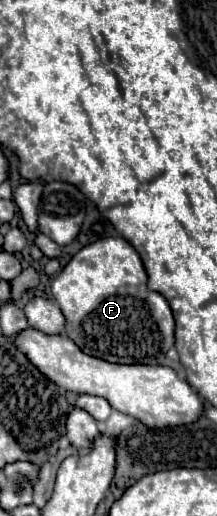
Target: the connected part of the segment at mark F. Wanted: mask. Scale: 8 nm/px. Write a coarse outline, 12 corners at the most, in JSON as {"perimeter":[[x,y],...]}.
{"perimeter":[[123,237],[53,279],[65,335],[111,363],[161,365],[175,321]]}

